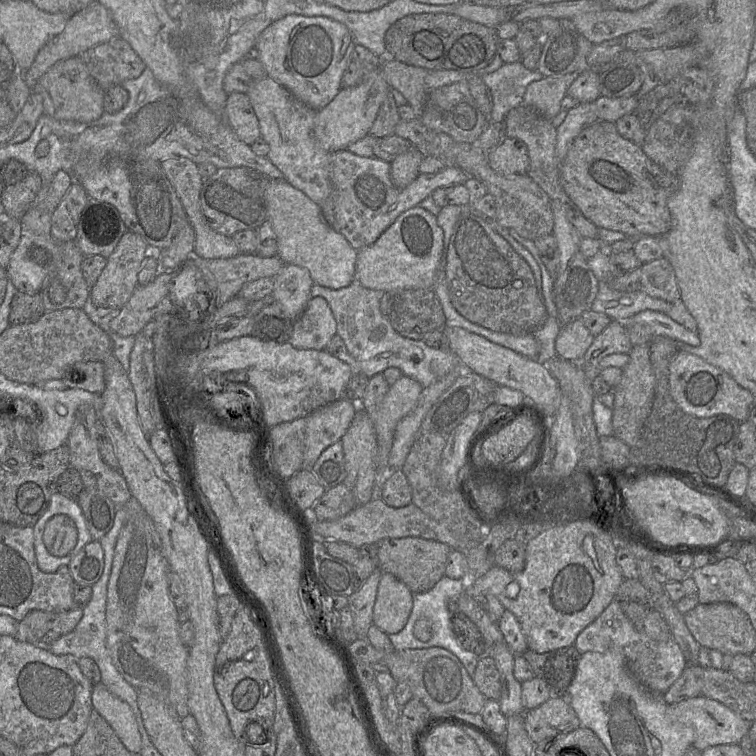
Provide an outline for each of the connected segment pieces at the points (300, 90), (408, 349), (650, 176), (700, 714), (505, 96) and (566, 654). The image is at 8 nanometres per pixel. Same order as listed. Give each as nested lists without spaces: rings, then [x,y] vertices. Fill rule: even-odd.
[[[291,14],[266,27],[259,35],[255,48],[267,76],[318,111],[327,106],[341,90],[342,76],[355,45],[343,23],[325,16]]]
[[[353,280],[340,289],[314,283],[310,293],[312,297],[319,296],[327,301],[336,322],[336,335],[343,340],[348,352],[368,378],[395,367],[403,376],[414,379],[425,388],[447,375],[459,362],[452,351],[438,350],[422,340],[411,340],[399,335],[393,329],[389,316],[380,310],[380,298],[384,294],[381,291],[366,288]]]
[[[598,120],[576,137],[560,164],[560,182],[568,198],[597,228],[620,232],[636,240],[646,236],[662,236],[671,227],[667,203],[679,187],[678,174],[657,165],[644,153],[641,146],[623,138],[615,123]]]
[[[705,696],[687,698],[668,703],[668,705],[670,715],[675,715],[680,722],[694,729],[696,739],[693,746],[700,751],[720,744],[739,744],[743,736],[749,732],[751,726],[750,721],[742,718],[723,703]]]
[[[520,61],[504,63],[495,72],[483,75],[482,79],[492,95],[490,122],[503,121],[510,110],[523,104],[527,86],[543,78],[537,69],[528,70]]]
[[[572,645],[542,654],[527,649],[522,656],[534,675],[546,681],[552,695],[564,696],[575,676],[581,654]]]

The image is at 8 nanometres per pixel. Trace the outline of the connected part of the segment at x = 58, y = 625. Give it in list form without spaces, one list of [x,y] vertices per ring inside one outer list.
[[[77,604],[76,607],[67,611],[32,611],[23,620],[18,622],[18,632],[14,637],[32,644],[51,644],[75,629],[83,615],[82,607]]]

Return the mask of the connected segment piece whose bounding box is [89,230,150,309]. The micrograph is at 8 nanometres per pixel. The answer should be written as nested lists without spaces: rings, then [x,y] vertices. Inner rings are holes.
[[[128,230],[120,239],[113,253],[107,258],[107,264],[96,284],[90,288],[89,300],[101,308],[121,309],[138,287],[138,273],[150,248],[140,235]]]

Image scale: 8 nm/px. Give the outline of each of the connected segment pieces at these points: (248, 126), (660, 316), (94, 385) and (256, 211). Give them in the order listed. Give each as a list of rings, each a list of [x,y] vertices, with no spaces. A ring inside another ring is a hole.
[[[233,92],[227,95],[225,116],[226,123],[245,144],[250,146],[261,137],[258,118],[246,93]]]
[[[644,310],[633,315],[630,319],[636,324],[649,328],[655,335],[666,336],[691,346],[698,346],[700,344],[700,338],[697,333],[686,329],[665,313]]]
[[[98,361],[74,363],[66,368],[61,380],[68,388],[100,395],[105,389],[104,365]]]
[[[246,167],[220,168],[203,180],[200,192],[201,210],[208,225],[217,233],[233,236],[239,231],[257,229],[267,216],[264,178]]]

